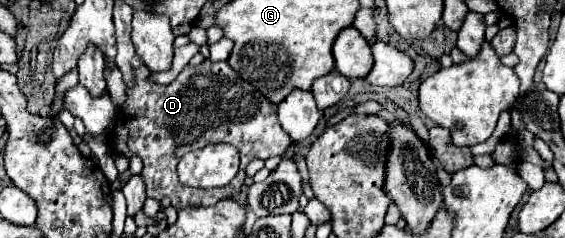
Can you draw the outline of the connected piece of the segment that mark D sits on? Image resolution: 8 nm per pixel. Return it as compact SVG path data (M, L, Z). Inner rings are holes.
M133 57L135 89L127 91L127 101L119 109L117 125L111 131L113 149L125 157L139 155L143 159L143 181L147 185L147 197L157 201L169 199L175 209L215 205L221 199L229 199L241 191L245 183L245 167L253 159L269 159L283 155L291 145L291 135L279 125L275 105L265 99L257 89L247 85L229 67L227 61L213 63L205 59L197 67L185 67L173 83L155 85L147 81L147 67ZM207 143L229 143L239 149L241 167L235 179L219 189L191 189L179 183L175 165L189 153L203 149Z

